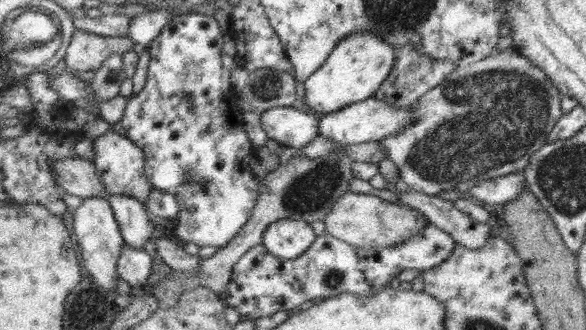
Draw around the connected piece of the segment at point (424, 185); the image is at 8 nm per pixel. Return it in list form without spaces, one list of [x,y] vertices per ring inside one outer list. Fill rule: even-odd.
[[[511,46],[501,52],[494,50],[489,56],[475,63],[455,67],[439,85],[428,89],[423,95],[420,95],[416,99],[414,102],[414,110],[412,111],[412,126],[409,126],[407,130],[401,130],[398,134],[388,135],[387,137],[378,139],[378,143],[387,151],[389,161],[393,162],[393,165],[396,165],[398,177],[407,185],[408,189],[433,196],[437,195],[440,191],[459,191],[459,193],[468,195],[470,189],[478,181],[521,171],[521,169],[529,163],[529,159],[533,156],[534,151],[537,151],[546,142],[549,130],[560,118],[561,114],[560,93],[553,87],[553,84],[537,66],[534,66],[529,59],[523,57],[517,52],[515,47]]]

